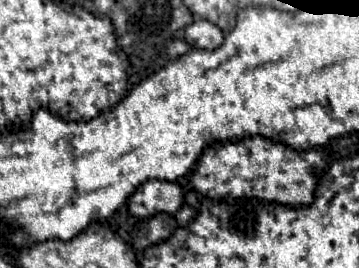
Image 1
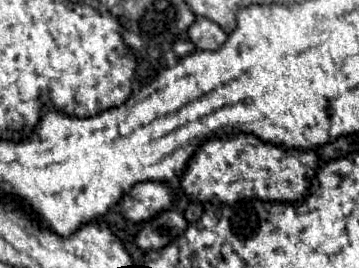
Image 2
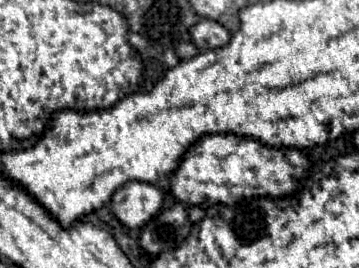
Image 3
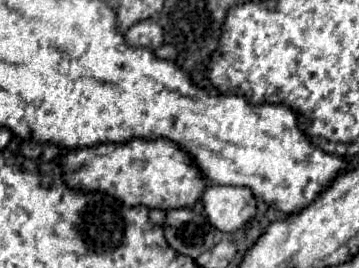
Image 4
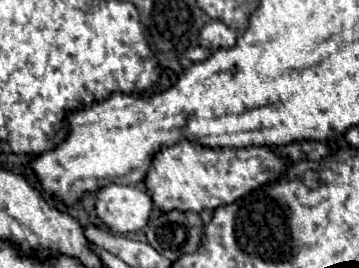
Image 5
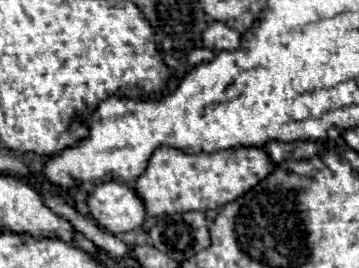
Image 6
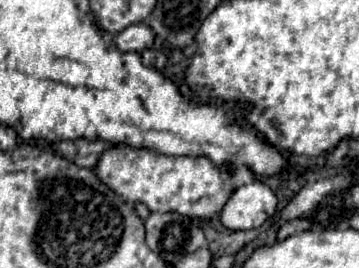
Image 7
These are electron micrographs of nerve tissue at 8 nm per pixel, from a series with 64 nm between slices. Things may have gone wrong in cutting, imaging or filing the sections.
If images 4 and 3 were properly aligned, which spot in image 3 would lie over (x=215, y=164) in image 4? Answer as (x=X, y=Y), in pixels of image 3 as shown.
(x=143, y=164)

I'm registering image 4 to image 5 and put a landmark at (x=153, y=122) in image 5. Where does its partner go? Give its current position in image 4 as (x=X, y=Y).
(x=205, y=122)

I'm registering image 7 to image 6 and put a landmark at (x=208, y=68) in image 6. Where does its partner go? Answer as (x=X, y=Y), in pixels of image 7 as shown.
(x=150, y=68)

